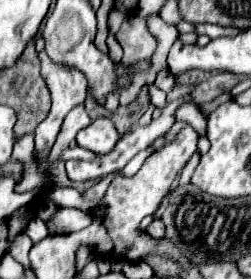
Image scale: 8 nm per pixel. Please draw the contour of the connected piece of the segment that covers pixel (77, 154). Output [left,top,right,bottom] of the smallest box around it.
[60,146,97,162]

